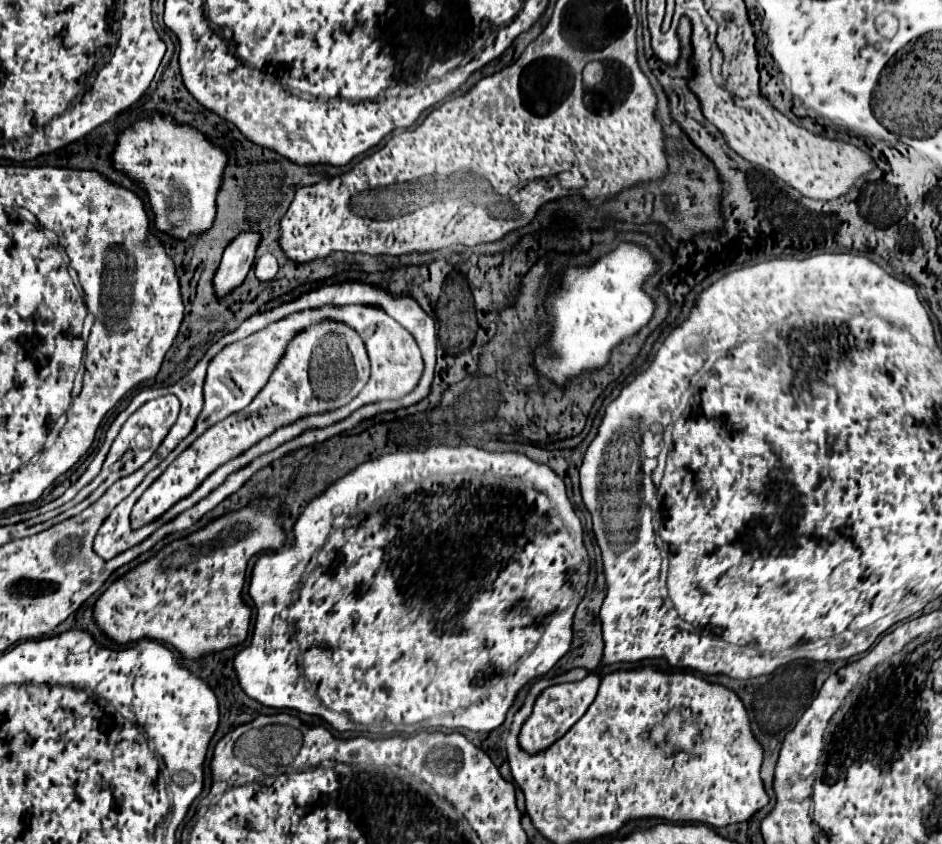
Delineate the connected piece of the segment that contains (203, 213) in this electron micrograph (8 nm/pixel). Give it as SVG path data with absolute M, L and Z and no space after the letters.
M156 114L150 120L138 120L118 136L112 160L116 170L126 172L148 192L158 230L184 240L190 234L200 234L212 226L216 192L220 188L224 160L228 158L226 152L208 142L204 134L176 126L172 118Z

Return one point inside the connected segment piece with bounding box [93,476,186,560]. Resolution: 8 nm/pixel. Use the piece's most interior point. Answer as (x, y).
(115, 535)

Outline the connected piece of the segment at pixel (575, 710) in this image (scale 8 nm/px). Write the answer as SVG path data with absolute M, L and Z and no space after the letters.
M592 672L588 678L572 682L572 684L556 684L546 688L534 702L532 714L528 716L528 720L522 724L520 730L520 738L518 744L524 752L542 752L548 746L552 746L556 740L560 740L588 710L588 706L594 702L596 698L596 690L598 690L600 678L598 672Z

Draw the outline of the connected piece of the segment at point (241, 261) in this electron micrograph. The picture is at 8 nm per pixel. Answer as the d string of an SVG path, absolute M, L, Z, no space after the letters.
M242 232L228 244L220 268L214 276L214 288L218 296L226 296L242 284L248 270L254 266L254 256L260 246L260 240L260 232Z

